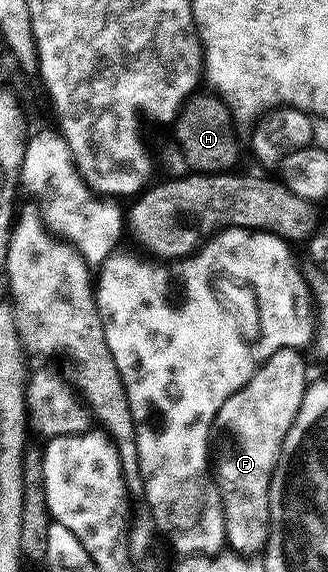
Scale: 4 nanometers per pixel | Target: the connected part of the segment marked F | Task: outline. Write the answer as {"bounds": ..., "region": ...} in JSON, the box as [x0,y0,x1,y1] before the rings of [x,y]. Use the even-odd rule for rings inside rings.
{"bounds":[212,348,308,556],"region":[[[285,348],[272,354],[244,387],[226,399],[214,419],[212,444],[216,451],[212,456],[212,472],[224,493],[222,512],[226,515],[226,543],[246,556],[265,553],[266,540],[270,537],[270,483],[276,475],[282,443],[308,387],[306,360],[302,356],[305,355],[296,348]]]}

